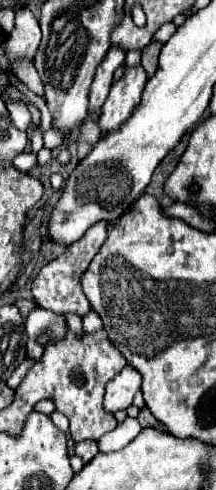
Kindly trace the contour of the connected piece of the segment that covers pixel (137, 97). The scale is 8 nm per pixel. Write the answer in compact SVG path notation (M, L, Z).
M125 67L125 75L113 83L107 101L101 107L99 127L101 135L119 129L141 103L141 93L147 83L143 67Z

